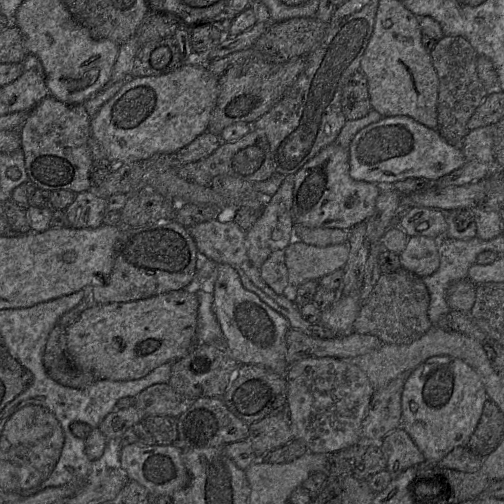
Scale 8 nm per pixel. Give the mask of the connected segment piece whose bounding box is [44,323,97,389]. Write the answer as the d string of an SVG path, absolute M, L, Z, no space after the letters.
M57 323L50 332L44 351L44 367L56 382L71 388L85 388L97 379L72 364L67 354L67 327Z

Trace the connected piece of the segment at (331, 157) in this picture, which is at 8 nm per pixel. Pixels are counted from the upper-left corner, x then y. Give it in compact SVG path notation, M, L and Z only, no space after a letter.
M335 142L324 147L294 174L291 215L296 225L351 230L373 214L383 186L354 180L349 174L349 151Z

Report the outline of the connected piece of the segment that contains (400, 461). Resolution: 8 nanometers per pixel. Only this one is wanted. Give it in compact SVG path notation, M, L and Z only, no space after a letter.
M400 426L381 440L381 448L387 460L386 469L395 478L410 467L425 462L425 457L409 434Z

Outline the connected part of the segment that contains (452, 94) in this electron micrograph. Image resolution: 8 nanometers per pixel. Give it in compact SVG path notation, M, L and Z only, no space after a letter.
M445 36L437 41L430 55L439 79L437 131L449 144L460 146L469 131L469 119L488 94L478 77L478 54L465 38Z

